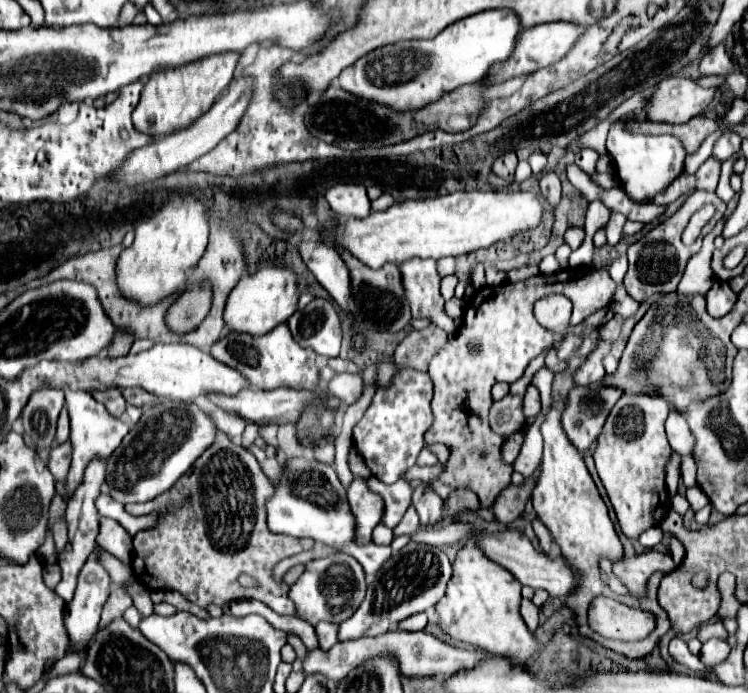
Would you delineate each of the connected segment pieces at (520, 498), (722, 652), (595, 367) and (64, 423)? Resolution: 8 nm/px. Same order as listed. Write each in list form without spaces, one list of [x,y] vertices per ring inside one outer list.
[[[539,470],[531,478],[527,478],[521,488],[509,484],[507,490],[503,490],[503,494],[499,494],[499,498],[493,504],[493,512],[501,524],[511,524],[523,514],[525,504],[529,500],[529,492],[537,480],[537,474],[539,474]]]
[[[709,638],[707,642],[703,642],[701,658],[703,658],[703,662],[707,662],[707,666],[715,666],[715,664],[723,662],[729,652],[731,652],[731,646],[729,646],[727,640]]]
[[[601,338],[597,348],[585,358],[585,362],[573,372],[573,382],[575,384],[597,384],[605,378],[605,368],[603,368],[603,358],[611,352],[611,340]]]
[[[63,408],[59,414],[59,424],[57,424],[57,436],[55,442],[63,444],[65,440],[69,440],[69,418],[67,418],[67,410]]]

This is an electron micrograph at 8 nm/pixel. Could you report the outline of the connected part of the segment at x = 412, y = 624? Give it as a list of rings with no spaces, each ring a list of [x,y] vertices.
[[[421,612],[421,614],[415,614],[415,616],[409,616],[405,618],[399,628],[401,630],[423,630],[427,626],[427,616]]]

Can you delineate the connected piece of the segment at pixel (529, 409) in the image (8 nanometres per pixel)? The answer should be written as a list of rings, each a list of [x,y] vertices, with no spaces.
[[[527,386],[527,392],[523,396],[523,414],[525,418],[533,418],[541,412],[541,402],[539,402],[539,390],[535,386]]]

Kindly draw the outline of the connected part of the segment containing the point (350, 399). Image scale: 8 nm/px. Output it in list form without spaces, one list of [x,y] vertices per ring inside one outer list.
[[[335,374],[327,390],[331,390],[331,394],[339,394],[339,398],[349,406],[361,396],[359,390],[363,390],[363,378],[361,374]]]

